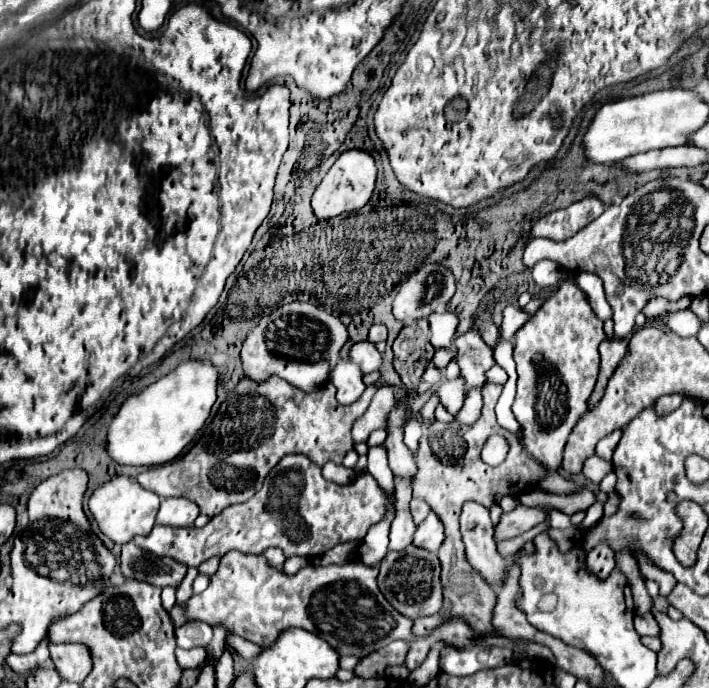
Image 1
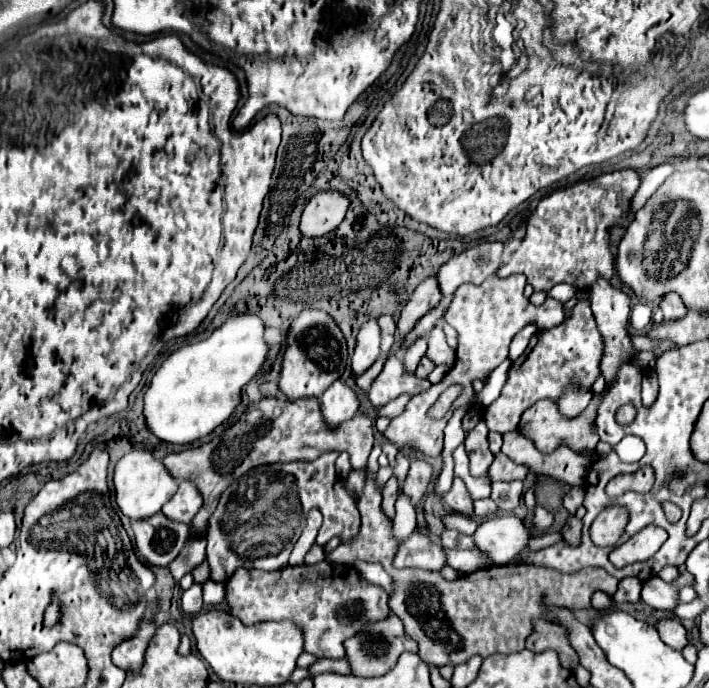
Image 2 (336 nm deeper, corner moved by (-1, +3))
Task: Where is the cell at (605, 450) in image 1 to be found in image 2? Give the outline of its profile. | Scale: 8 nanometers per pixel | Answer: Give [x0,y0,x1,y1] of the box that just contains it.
[643,372,657,406]

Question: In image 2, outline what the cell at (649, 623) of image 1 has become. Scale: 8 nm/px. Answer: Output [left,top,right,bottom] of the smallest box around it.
[657,617,688,650]

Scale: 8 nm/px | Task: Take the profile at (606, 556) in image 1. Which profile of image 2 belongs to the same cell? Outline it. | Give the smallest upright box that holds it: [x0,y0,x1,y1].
[591,592,611,610]

